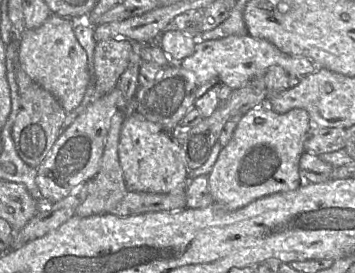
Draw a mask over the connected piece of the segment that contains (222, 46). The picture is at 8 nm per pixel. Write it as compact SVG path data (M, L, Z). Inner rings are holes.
M247 34L247 35L231 35L231 36L227 36L227 37L224 37L224 38L212 39L212 40L202 40L201 36L194 36L194 37L195 37L195 42L196 42L194 53L192 55L186 57L185 59L183 59L180 62L172 62L171 61L171 64L172 63L178 63L181 67L193 72L195 74L198 86L206 83L207 81L209 81L213 78L218 78L219 82L229 86L232 90L235 90L237 88L246 86L253 78L255 78L257 76L265 75L267 69L270 66L273 66L273 65L281 66L283 69L285 69L287 71L289 76L295 76L297 78L302 78L303 76L311 74L311 73L313 73L317 70L317 67L308 58L306 58L304 56L293 56L293 55L289 55L287 53L284 53L278 47L276 47L273 43L269 42L268 40L262 39L262 38L255 38L255 37L252 37L250 34Z

